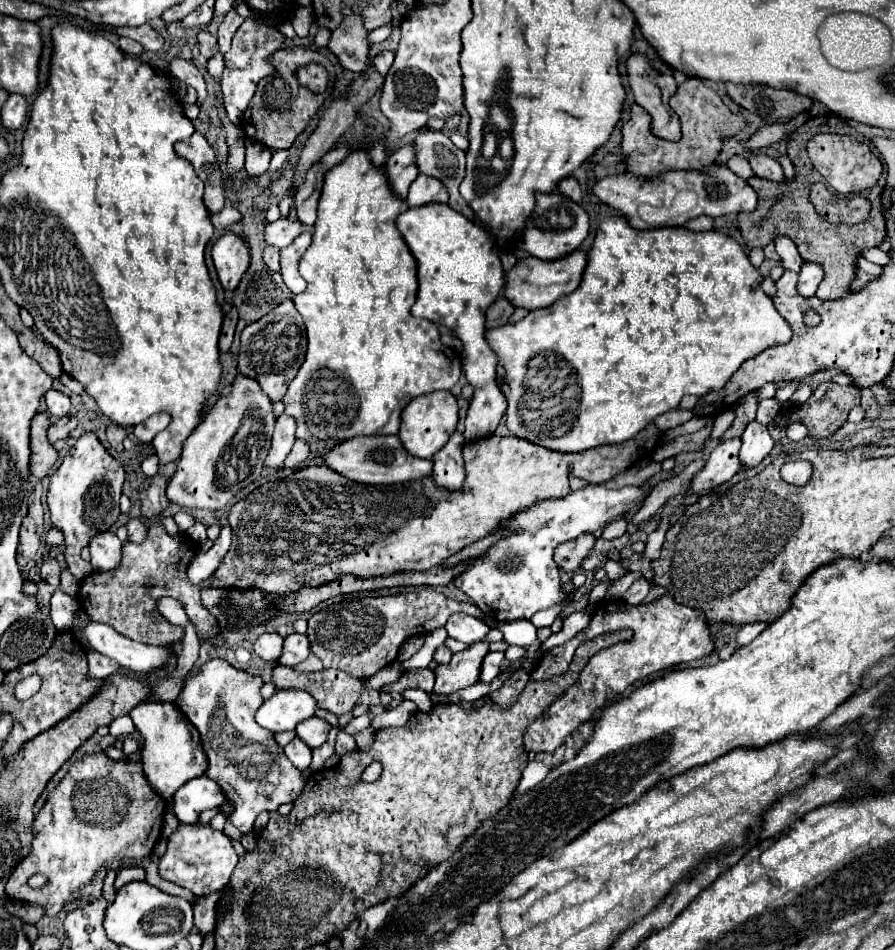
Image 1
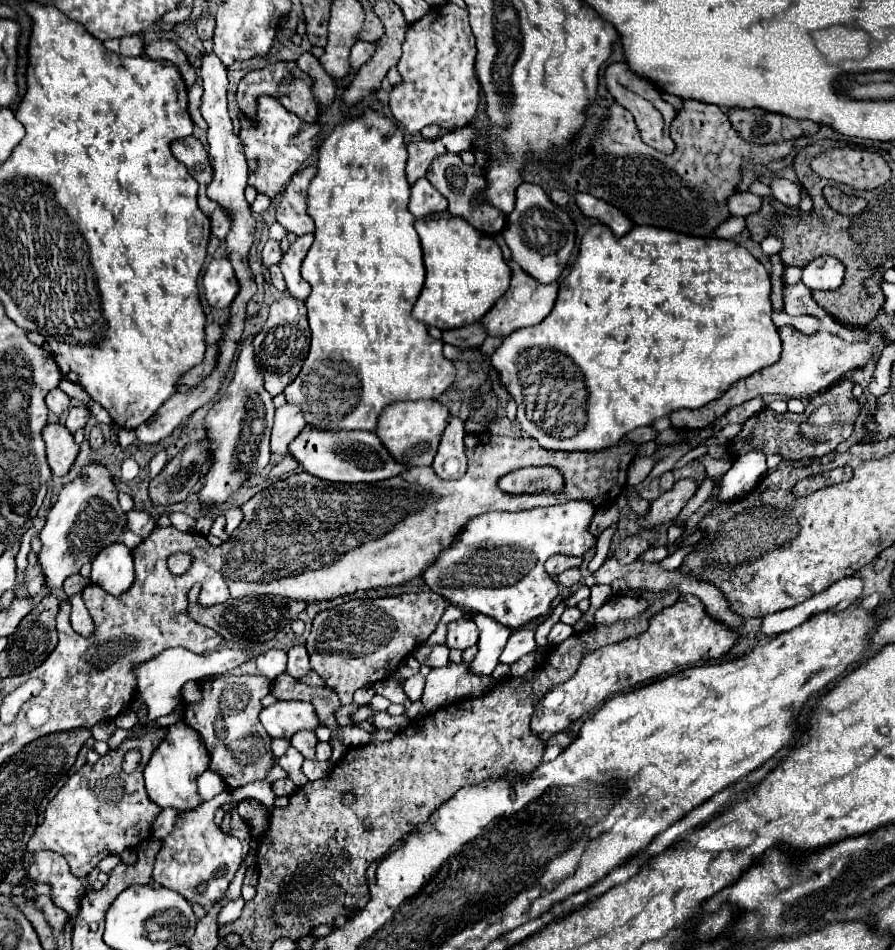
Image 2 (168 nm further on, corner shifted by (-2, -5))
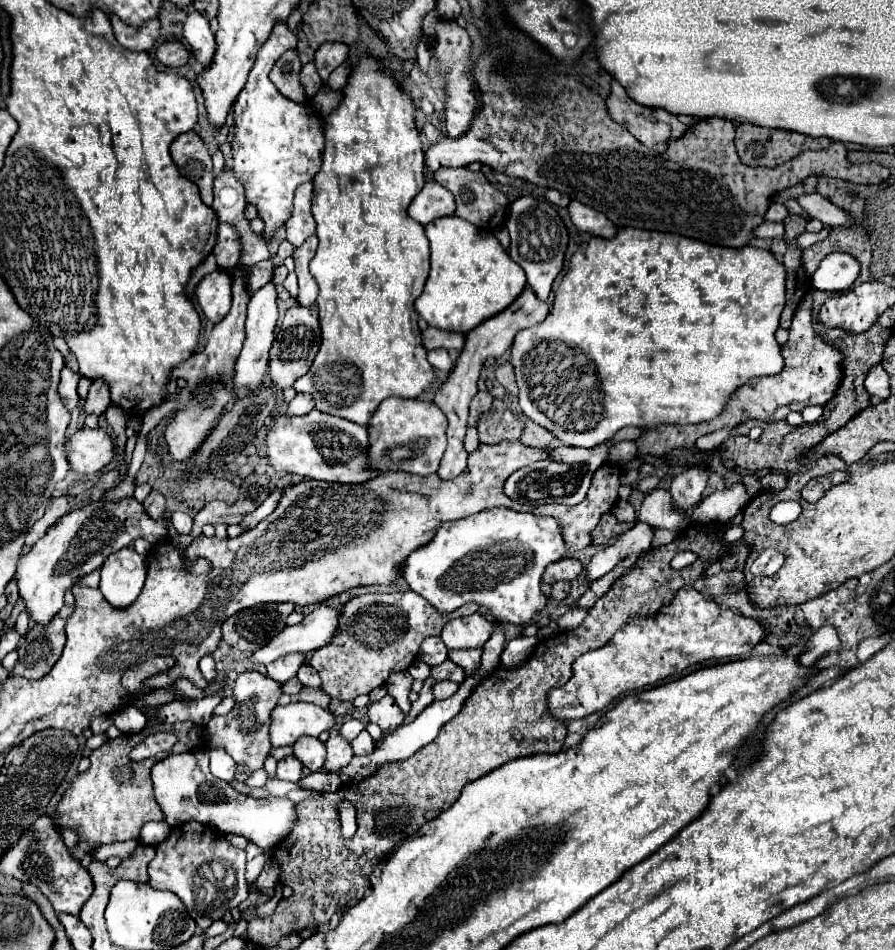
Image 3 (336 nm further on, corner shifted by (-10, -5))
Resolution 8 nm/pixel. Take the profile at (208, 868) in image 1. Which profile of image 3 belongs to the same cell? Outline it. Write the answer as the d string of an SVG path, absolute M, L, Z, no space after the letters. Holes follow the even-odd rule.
M188 821L188 823L174 827L170 831L168 839L156 847L156 857L150 861L150 867L148 867L150 885L154 889L166 889L166 891L178 893L178 897L186 905L188 913L202 929L208 929L208 925L212 921L222 919L224 913L238 907L248 897L248 885L244 879L244 873L246 873L246 853L242 849L234 847L230 841L226 841L216 829L202 825L198 821Z

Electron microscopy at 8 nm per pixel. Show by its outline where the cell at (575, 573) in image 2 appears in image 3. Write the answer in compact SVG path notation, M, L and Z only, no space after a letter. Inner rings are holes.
M556 581L556 583L552 585L550 597L562 601L562 599L566 599L566 597L570 595L570 589L572 589L572 583L570 583L570 581Z

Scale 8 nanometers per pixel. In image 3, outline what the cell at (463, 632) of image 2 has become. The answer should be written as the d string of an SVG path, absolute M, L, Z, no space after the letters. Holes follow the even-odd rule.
M474 613L470 617L450 619L442 629L442 641L448 649L468 649L468 647L482 647L490 637L490 621Z

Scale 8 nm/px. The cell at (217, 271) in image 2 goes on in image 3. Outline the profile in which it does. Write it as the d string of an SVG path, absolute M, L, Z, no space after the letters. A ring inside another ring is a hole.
M216 269L210 275L206 275L196 287L196 297L208 321L218 323L230 311L230 303L232 303L230 273Z

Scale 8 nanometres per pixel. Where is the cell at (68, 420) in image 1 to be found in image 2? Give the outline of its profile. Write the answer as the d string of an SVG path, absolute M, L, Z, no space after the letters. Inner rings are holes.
M86 405L72 407L72 409L68 411L68 417L66 417L66 429L68 429L70 433L74 433L76 429L84 427L84 425L88 423L88 419L90 419L90 409L88 409Z

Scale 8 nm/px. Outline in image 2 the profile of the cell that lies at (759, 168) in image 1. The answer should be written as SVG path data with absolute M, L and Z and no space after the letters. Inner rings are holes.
M772 179L772 193L774 197L788 205L788 207L798 207L800 205L800 193L802 193L802 187L800 183L792 183L788 179Z

